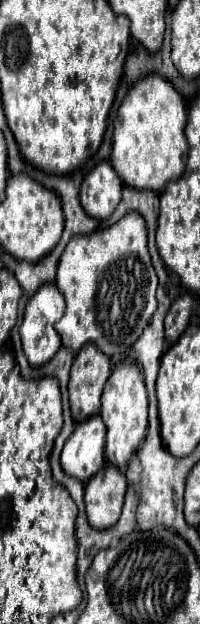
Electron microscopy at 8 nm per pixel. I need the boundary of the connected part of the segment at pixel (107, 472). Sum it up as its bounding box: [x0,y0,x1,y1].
[86,463,126,529]

